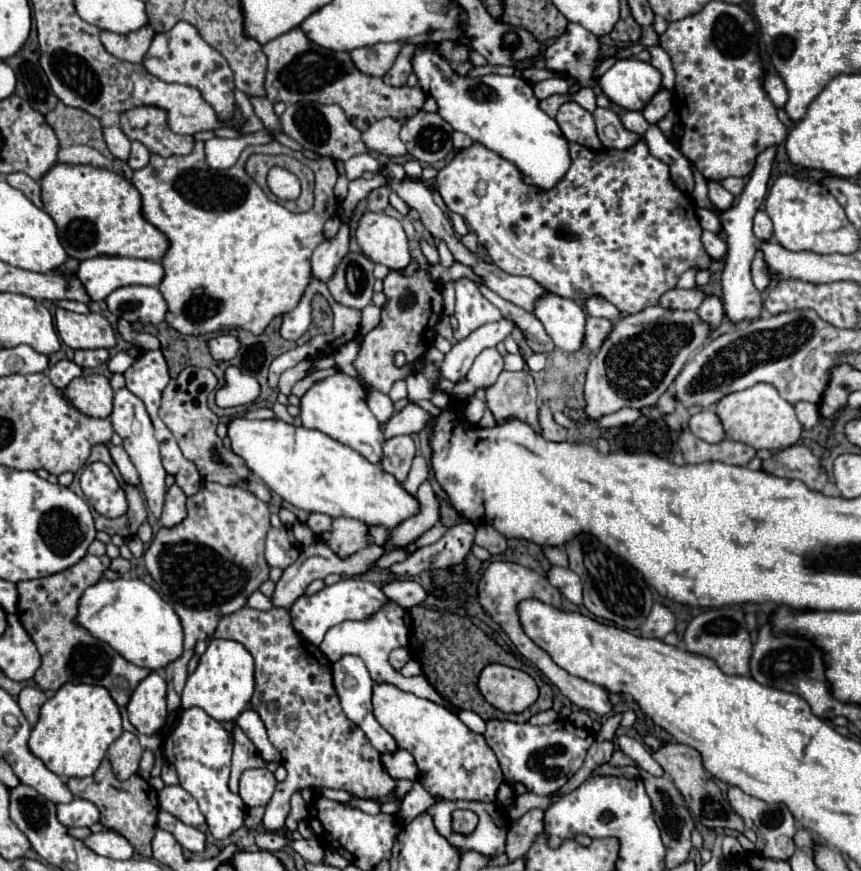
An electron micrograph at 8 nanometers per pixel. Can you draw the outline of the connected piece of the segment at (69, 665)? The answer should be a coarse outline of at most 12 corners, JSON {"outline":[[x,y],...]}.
{"outline":[[87,554],[19,582],[17,614],[43,658],[41,690],[97,684],[127,706],[151,670],[73,622],[111,560]]}

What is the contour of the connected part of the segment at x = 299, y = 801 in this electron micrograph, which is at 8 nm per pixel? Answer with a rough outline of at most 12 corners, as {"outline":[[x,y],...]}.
{"outline":[[301,790],[291,798],[291,822],[287,828],[293,832],[309,814],[309,804],[305,802]]}

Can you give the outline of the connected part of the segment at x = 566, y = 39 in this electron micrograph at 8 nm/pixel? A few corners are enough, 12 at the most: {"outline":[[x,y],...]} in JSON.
{"outline":[[571,22],[543,58],[549,70],[597,84],[599,38]]}

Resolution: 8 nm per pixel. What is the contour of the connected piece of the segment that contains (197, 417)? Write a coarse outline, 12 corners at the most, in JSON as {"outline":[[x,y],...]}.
{"outline":[[183,368],[159,418],[203,480],[237,486],[249,468],[223,446],[207,406],[217,378]]}

